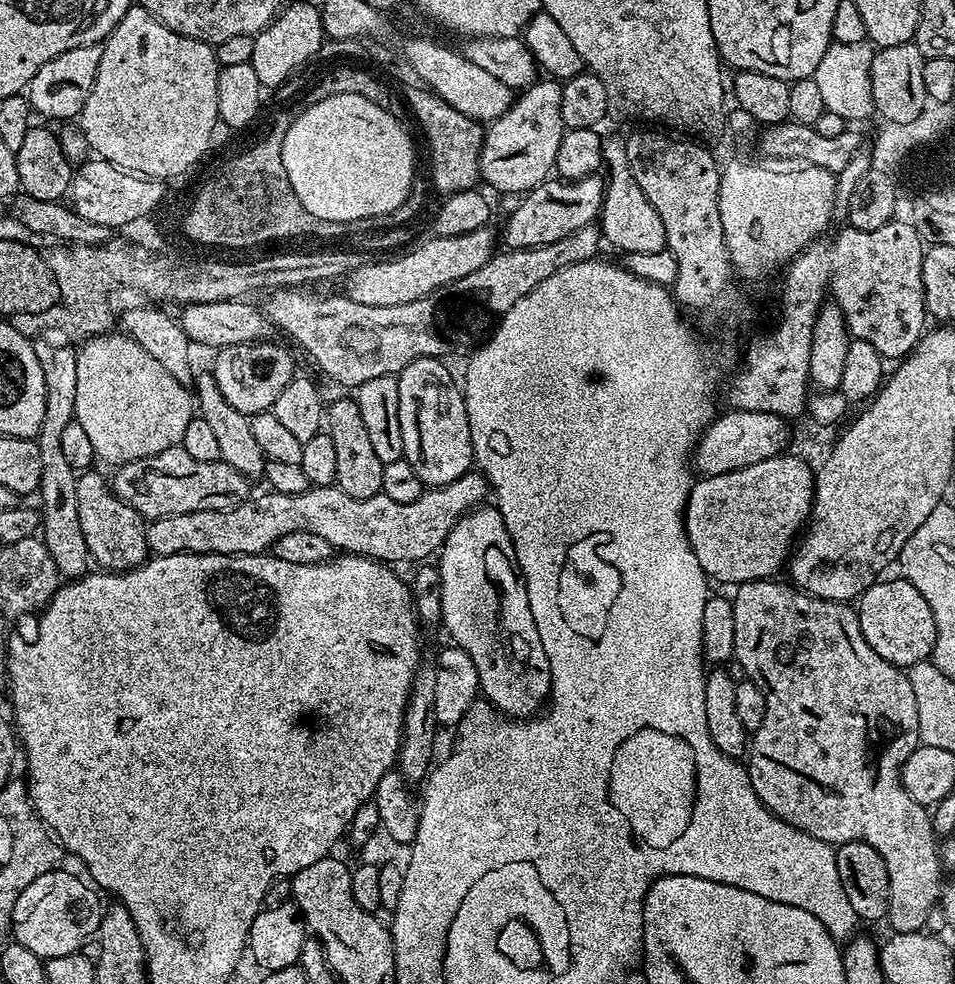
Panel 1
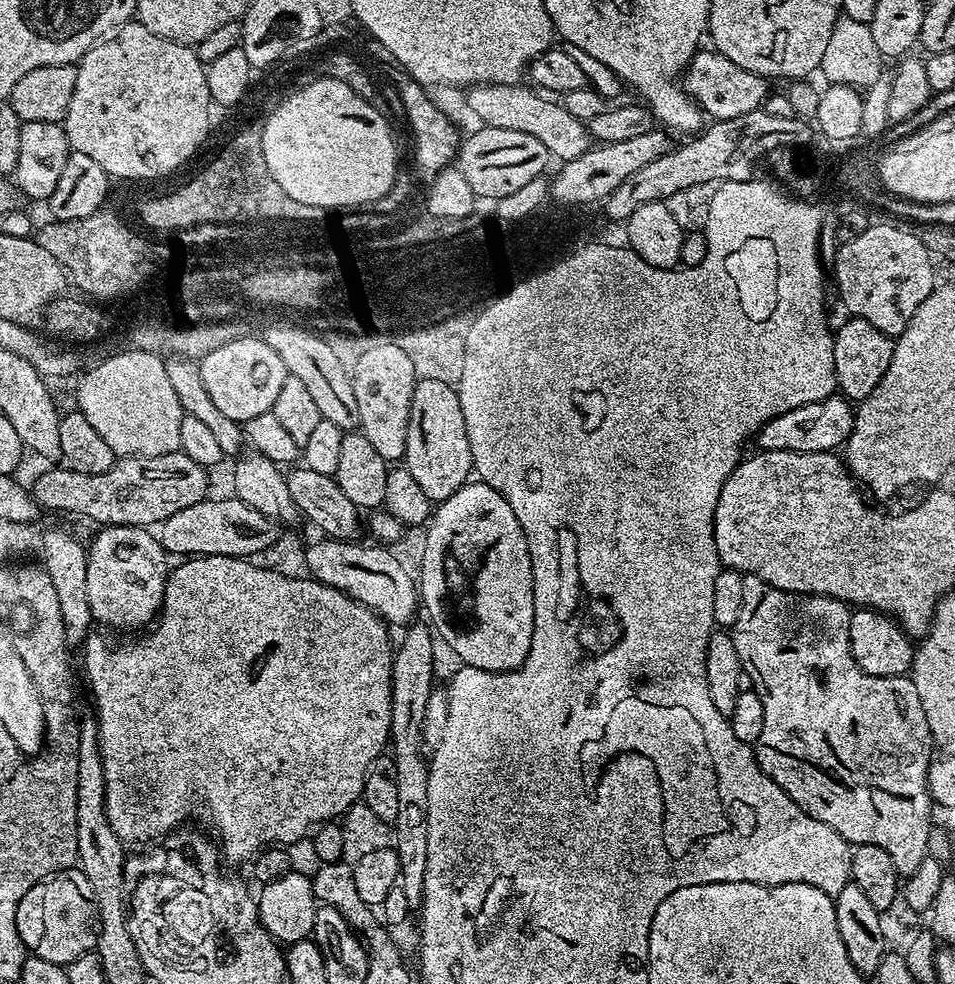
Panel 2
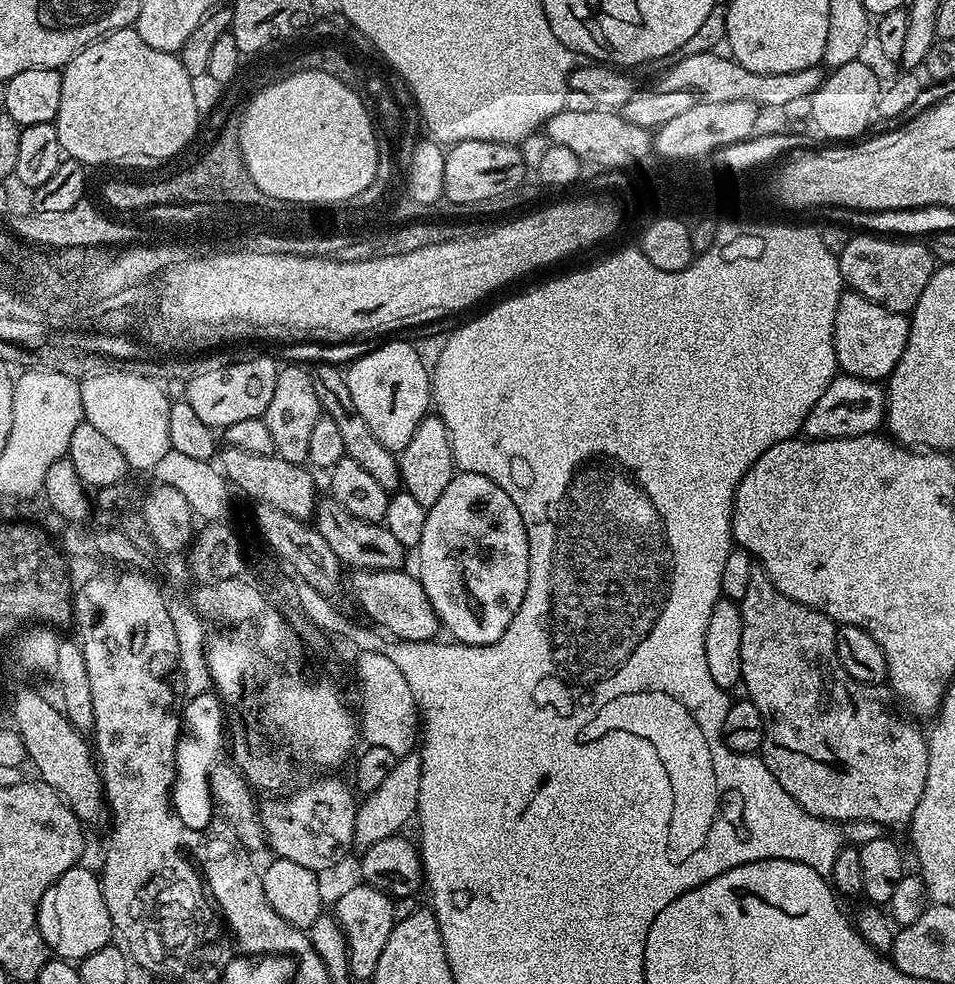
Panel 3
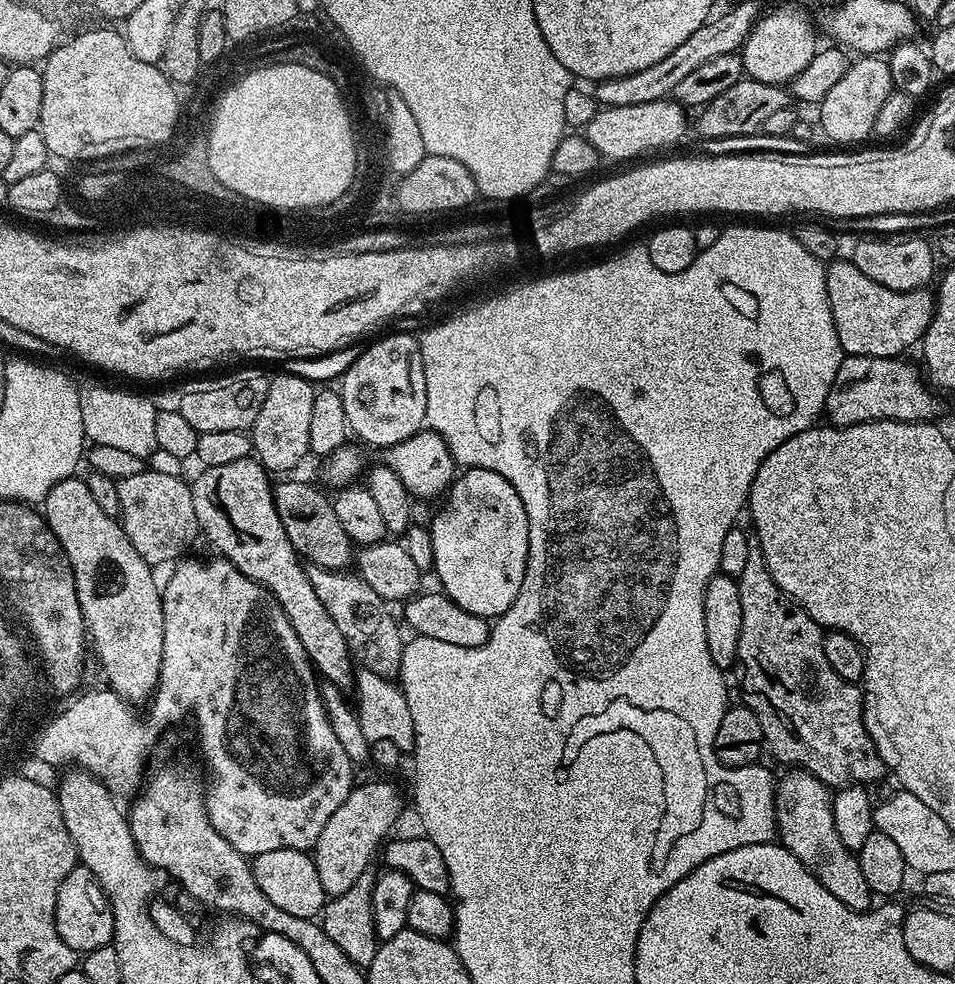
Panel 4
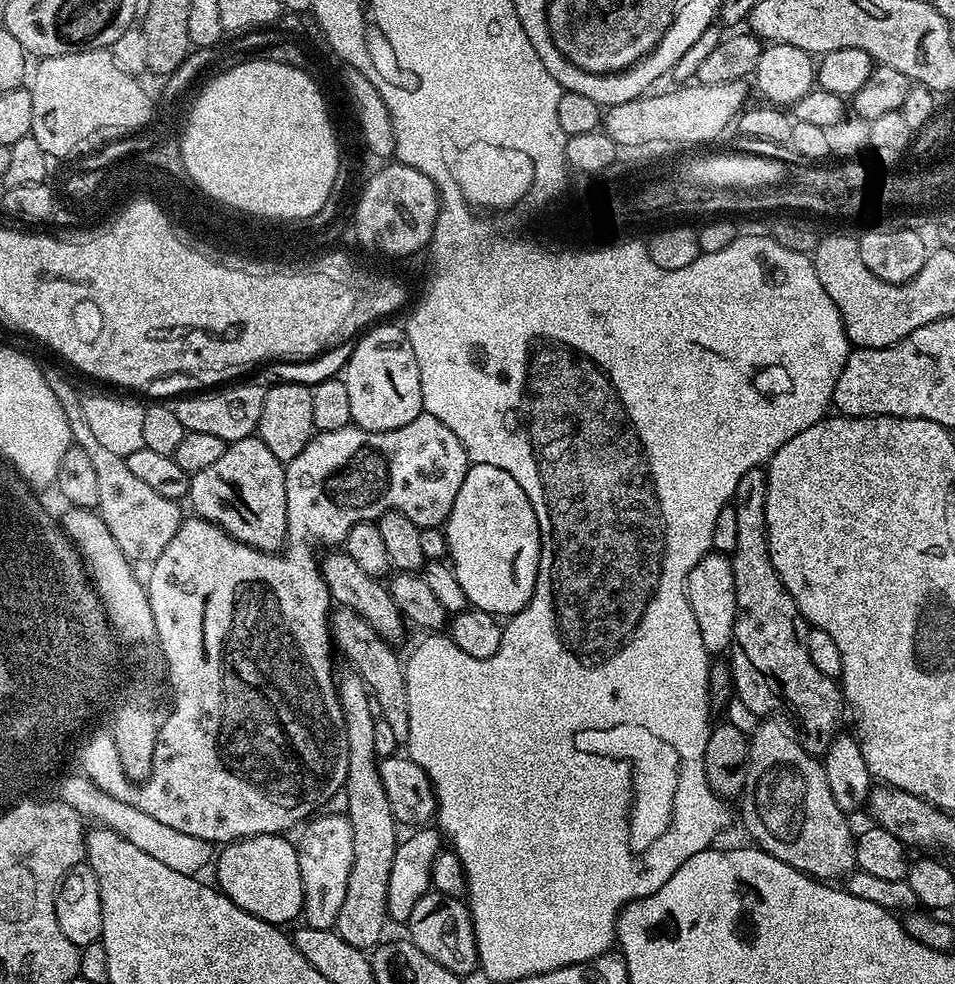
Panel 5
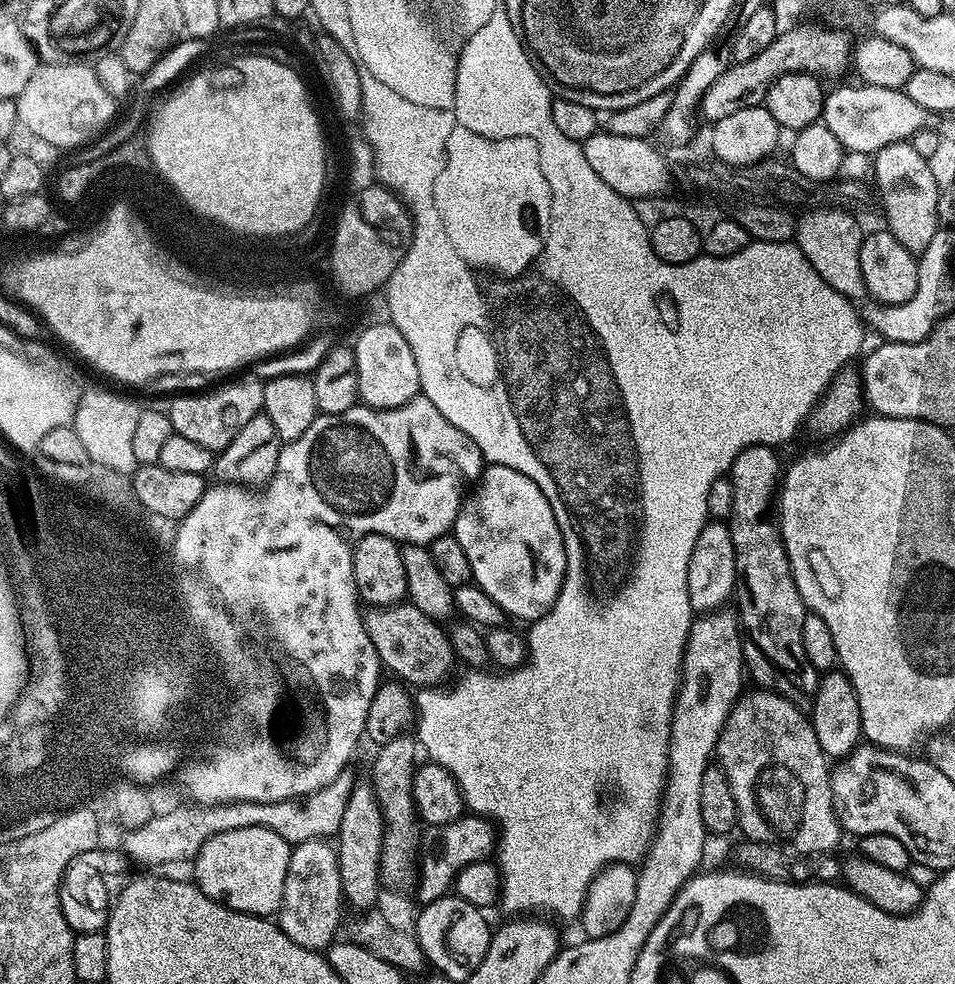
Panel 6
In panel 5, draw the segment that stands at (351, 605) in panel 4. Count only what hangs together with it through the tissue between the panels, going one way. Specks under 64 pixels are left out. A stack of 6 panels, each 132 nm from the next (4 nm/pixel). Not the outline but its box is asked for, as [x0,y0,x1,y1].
[330,606,410,742]

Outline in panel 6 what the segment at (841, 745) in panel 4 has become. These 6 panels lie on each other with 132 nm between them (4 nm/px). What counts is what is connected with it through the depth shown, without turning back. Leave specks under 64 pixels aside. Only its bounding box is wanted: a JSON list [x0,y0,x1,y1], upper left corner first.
[730,444,820,706]

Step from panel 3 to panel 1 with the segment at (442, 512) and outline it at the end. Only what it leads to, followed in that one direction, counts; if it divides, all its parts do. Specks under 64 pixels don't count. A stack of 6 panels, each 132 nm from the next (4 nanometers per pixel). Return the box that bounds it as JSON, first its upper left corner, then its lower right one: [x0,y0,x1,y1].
[438,506,552,716]

